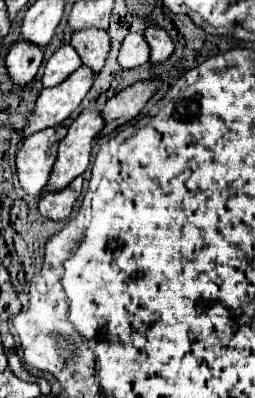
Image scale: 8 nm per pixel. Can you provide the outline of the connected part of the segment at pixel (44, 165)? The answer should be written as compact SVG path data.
M64 124L46 128L36 132L34 136L26 138L16 156L16 168L22 188L30 196L38 196L50 178L52 166L56 162L58 142L66 136L68 128Z

